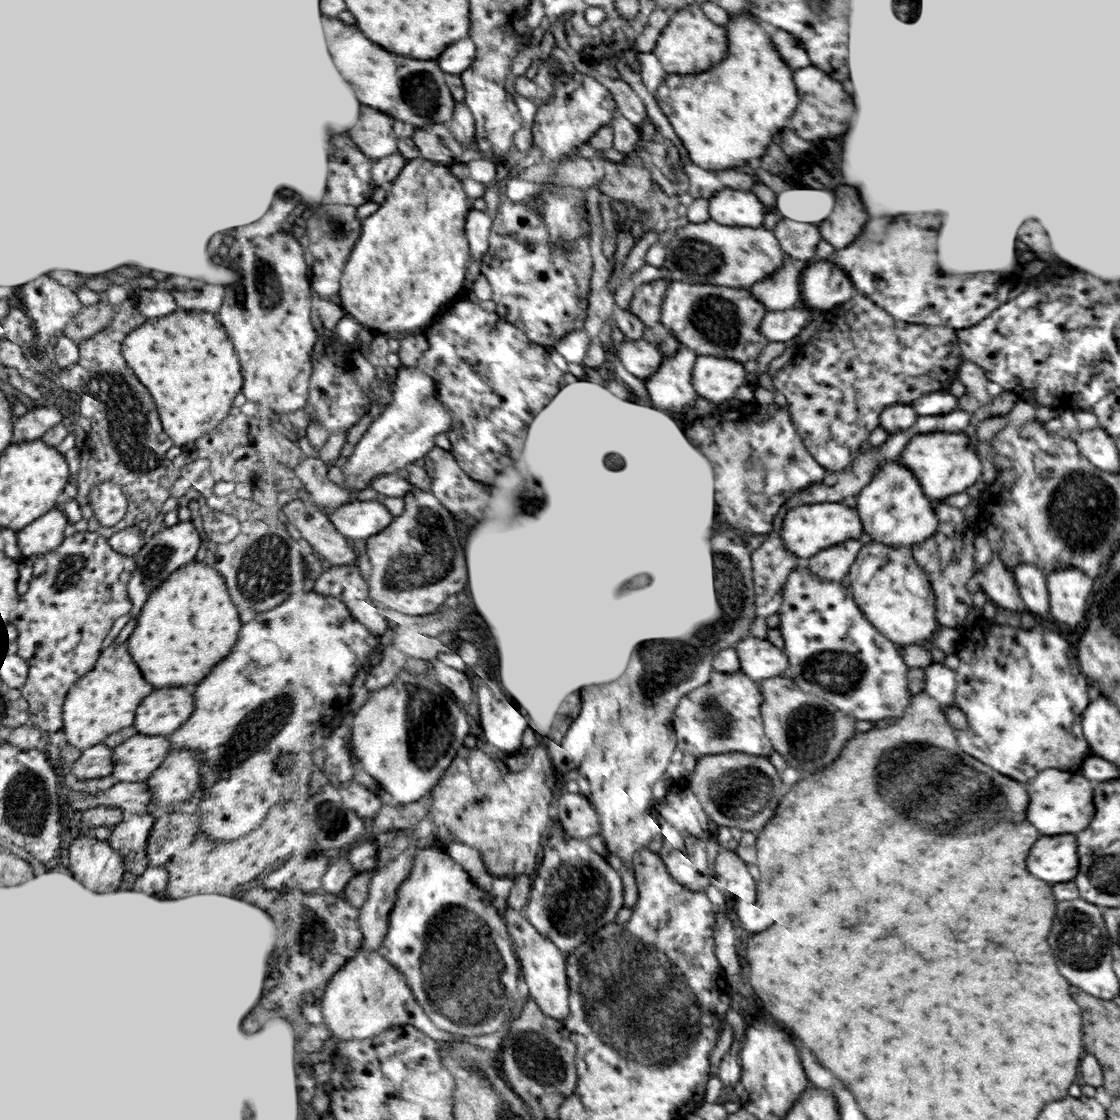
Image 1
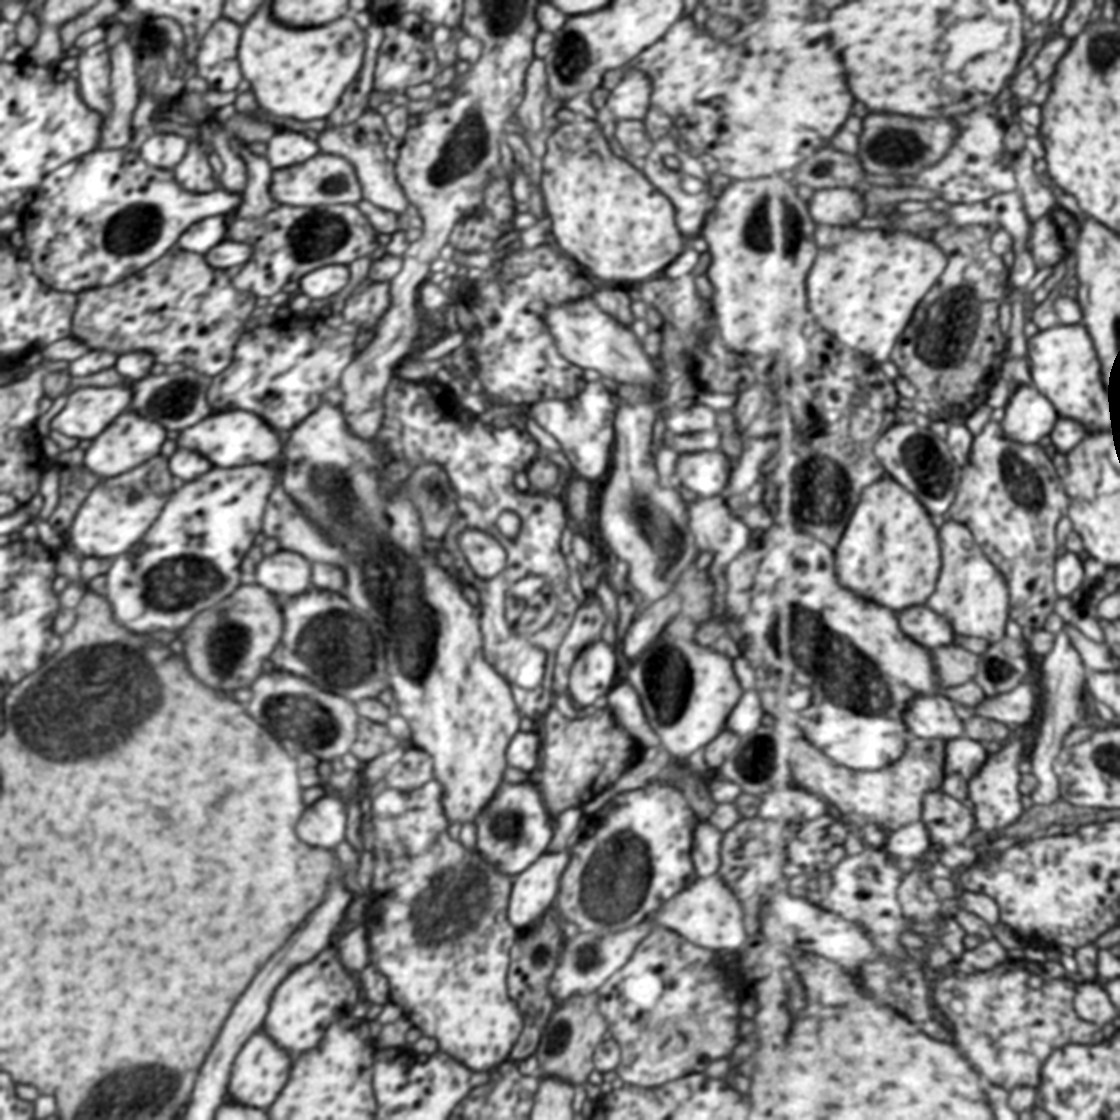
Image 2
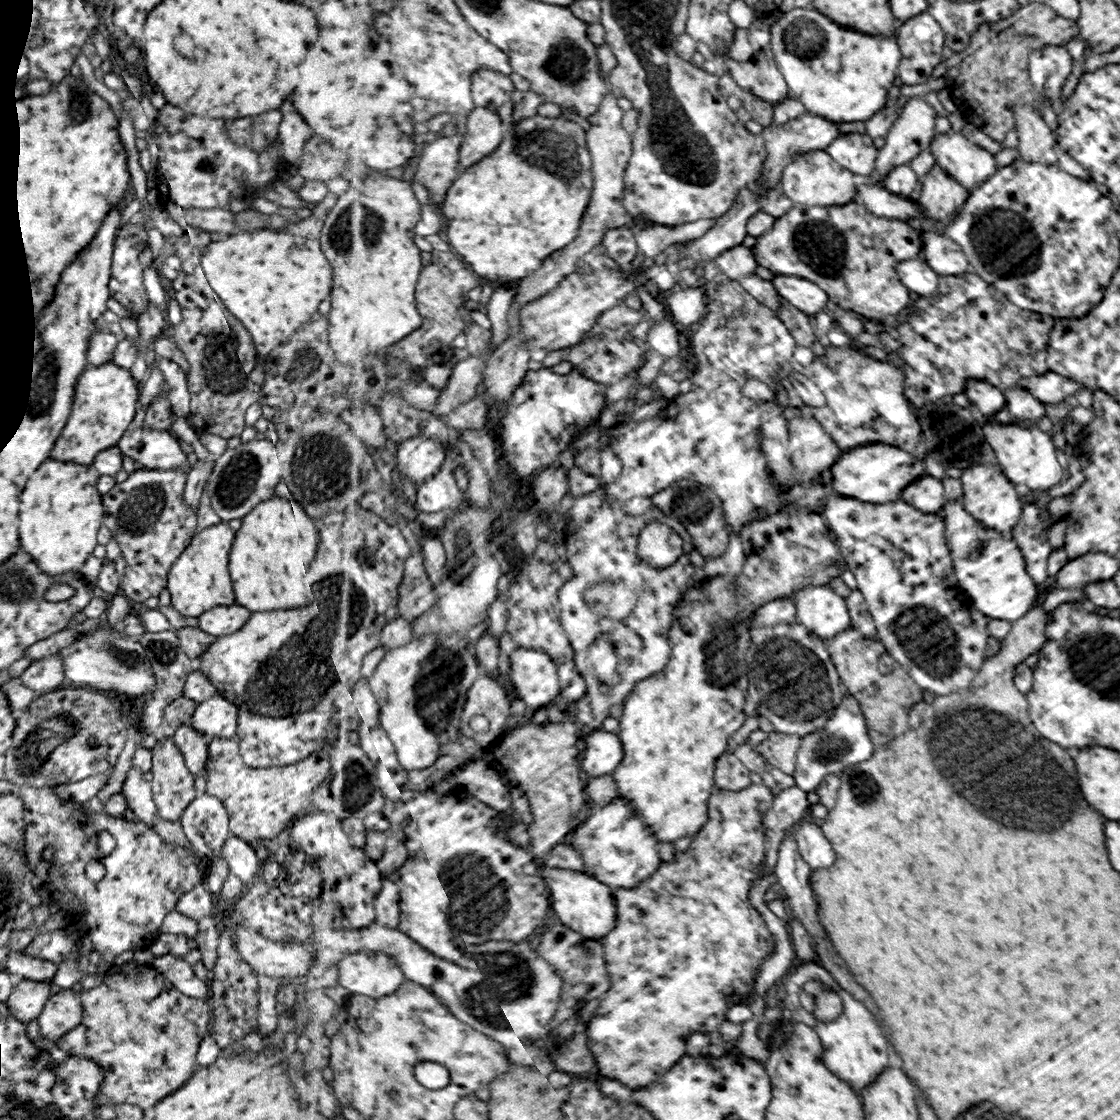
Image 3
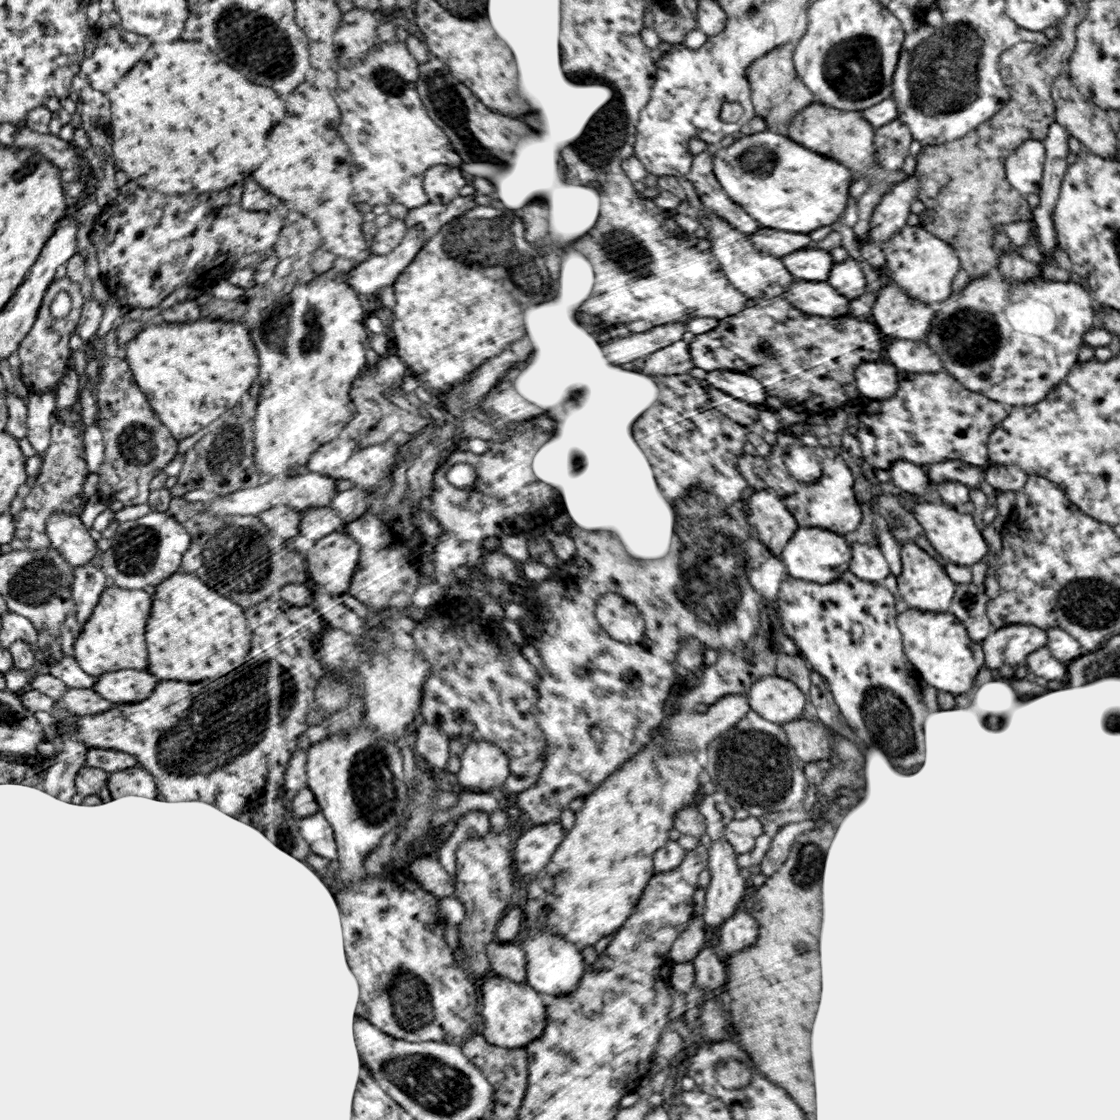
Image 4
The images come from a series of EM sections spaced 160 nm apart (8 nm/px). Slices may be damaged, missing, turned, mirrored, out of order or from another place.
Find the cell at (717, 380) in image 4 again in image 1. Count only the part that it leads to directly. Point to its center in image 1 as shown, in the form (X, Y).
(718, 380)

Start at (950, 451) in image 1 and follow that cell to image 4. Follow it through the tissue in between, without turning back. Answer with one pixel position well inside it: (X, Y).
(953, 535)

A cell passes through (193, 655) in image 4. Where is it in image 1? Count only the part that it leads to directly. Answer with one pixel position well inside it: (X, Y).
(183, 633)

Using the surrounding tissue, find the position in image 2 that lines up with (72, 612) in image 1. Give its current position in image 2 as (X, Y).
(1006, 501)

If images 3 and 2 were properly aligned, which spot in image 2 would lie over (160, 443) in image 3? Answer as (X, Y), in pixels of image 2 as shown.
(1008, 422)

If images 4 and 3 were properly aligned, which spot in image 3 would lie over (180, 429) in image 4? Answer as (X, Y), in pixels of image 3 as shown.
(260, 336)

